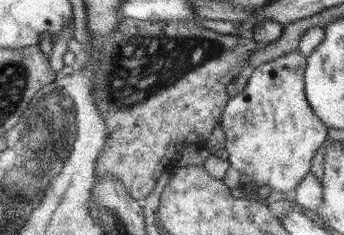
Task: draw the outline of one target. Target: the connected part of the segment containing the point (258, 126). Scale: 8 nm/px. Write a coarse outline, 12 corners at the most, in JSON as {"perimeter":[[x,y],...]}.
{"perimeter":[[297,49],[251,69],[219,126],[244,180],[288,195],[326,145]]}

